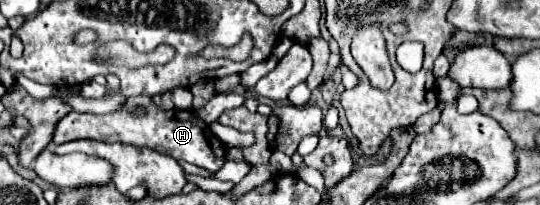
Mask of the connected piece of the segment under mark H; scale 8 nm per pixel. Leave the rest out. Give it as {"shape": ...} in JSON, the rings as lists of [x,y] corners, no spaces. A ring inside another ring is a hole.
{"shape":[[[130,97],[126,101],[126,107],[118,113],[108,113],[108,115],[70,111],[66,117],[58,121],[52,143],[60,145],[66,141],[74,141],[74,139],[102,139],[108,143],[122,141],[122,143],[136,145],[136,147],[150,147],[174,159],[184,159],[212,173],[218,171],[222,163],[226,161],[226,147],[212,135],[212,131],[208,129],[204,121],[194,117],[192,111],[174,111],[174,109],[162,111],[162,109],[152,107],[152,101],[148,97]],[[136,109],[140,109],[142,113],[136,115],[134,113]]]}

